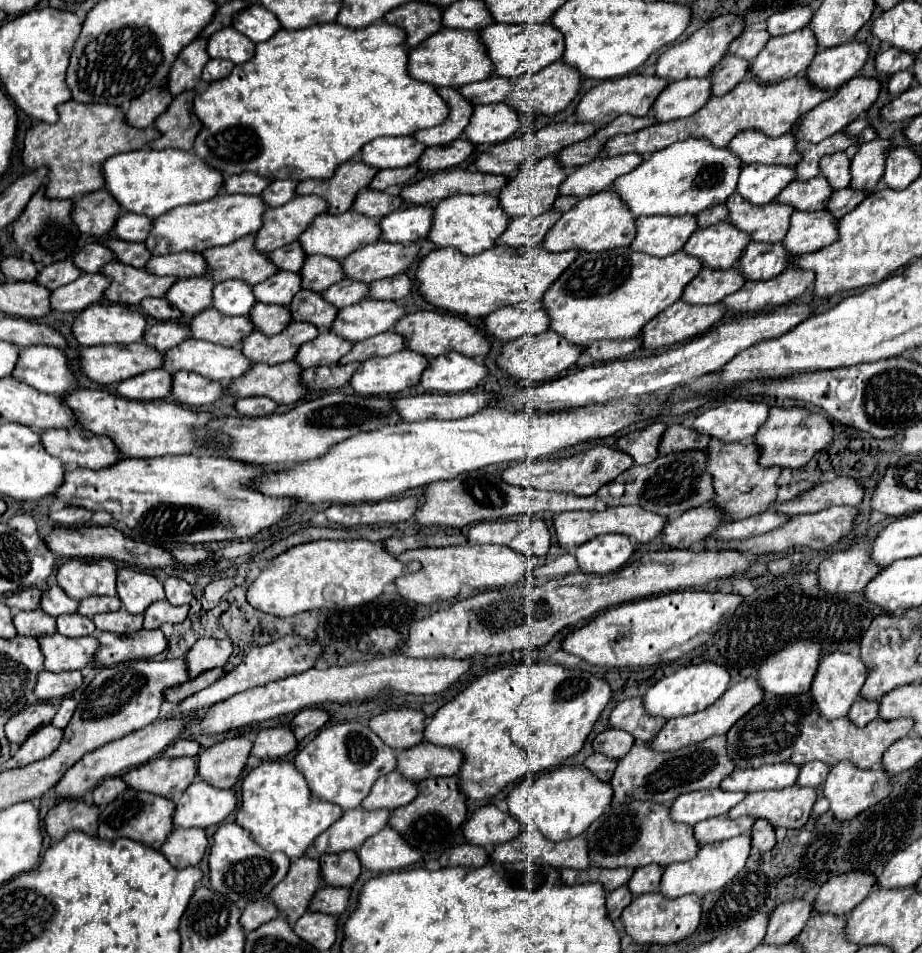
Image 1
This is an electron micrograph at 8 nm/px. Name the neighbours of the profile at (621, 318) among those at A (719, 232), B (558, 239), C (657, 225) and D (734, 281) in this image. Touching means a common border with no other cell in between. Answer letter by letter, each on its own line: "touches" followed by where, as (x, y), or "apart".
A: touches (695, 255)
B: touches (604, 249)
C: touches (654, 255)
D: touches (690, 281)

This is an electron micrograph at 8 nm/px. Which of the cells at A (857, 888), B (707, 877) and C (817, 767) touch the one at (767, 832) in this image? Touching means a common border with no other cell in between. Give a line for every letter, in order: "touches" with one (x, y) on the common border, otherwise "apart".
A: apart
B: touches (751, 840)
C: apart

